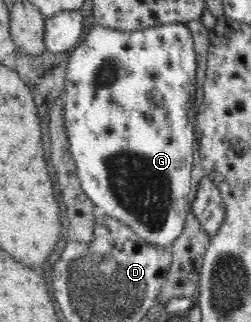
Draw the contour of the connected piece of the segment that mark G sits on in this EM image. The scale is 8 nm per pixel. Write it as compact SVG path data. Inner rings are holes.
M95 23L91 25L85 39L80 41L68 59L68 68L65 73L63 91L64 100L64 122L67 125L67 137L69 137L69 149L71 149L72 161L75 162L76 177L79 185L89 202L93 204L96 212L119 220L126 224L139 237L157 246L171 246L177 240L186 227L187 215L189 215L189 194L191 193L191 178L193 175L193 141L195 141L194 123L195 115L195 49L193 49L193 38L186 24L169 23L167 25L148 27L140 30L121 31L106 28Z

